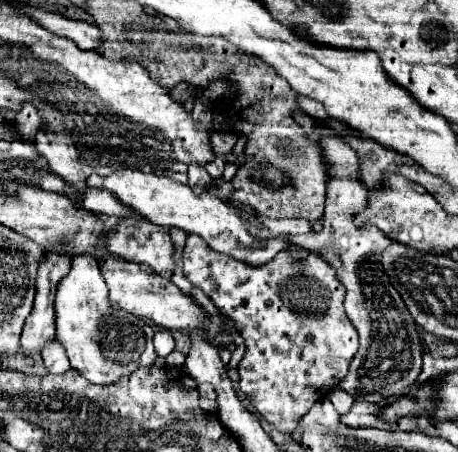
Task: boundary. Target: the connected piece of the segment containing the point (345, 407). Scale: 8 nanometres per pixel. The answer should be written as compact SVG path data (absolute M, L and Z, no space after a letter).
M334 389L332 393L334 393L334 395L330 395L330 399L332 399L332 403L336 405L336 411L338 411L338 413L348 413L350 407L352 407L350 395L342 395L340 389Z

